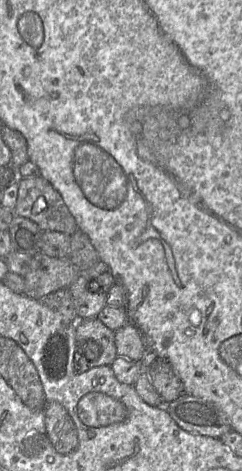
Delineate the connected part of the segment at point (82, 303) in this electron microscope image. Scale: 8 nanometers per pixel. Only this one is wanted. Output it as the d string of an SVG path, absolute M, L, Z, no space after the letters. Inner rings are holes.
M80 272L76 280L67 288L77 312L77 318L97 318L101 310L107 305L107 292L98 286L98 291L90 291L89 284L92 279L86 273Z

